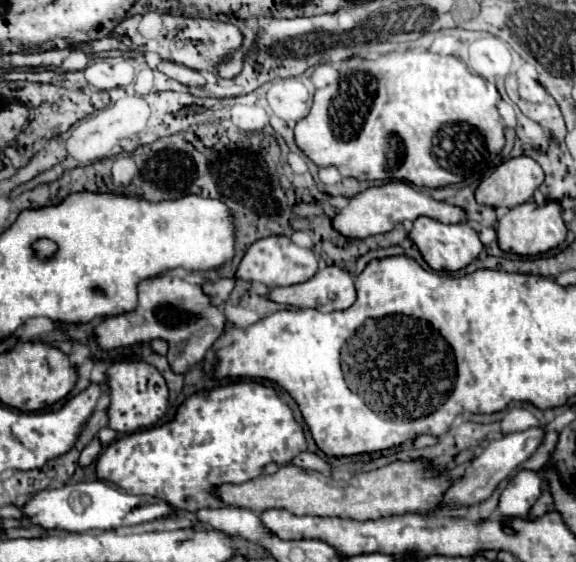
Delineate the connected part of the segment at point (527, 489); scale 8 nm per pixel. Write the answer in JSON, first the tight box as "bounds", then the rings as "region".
{"bounds":[498,469,542,519],"region":[[[522,469],[508,481],[506,489],[500,493],[498,513],[502,519],[526,517],[540,495],[542,481],[534,479],[534,471]]]}

